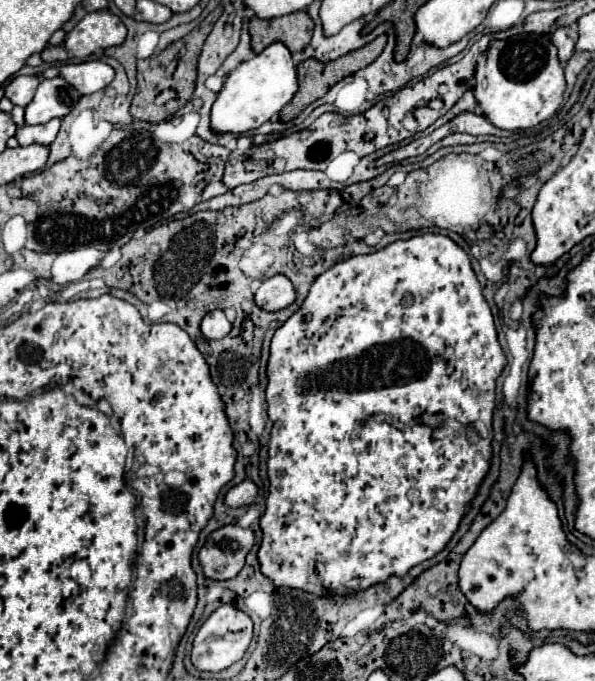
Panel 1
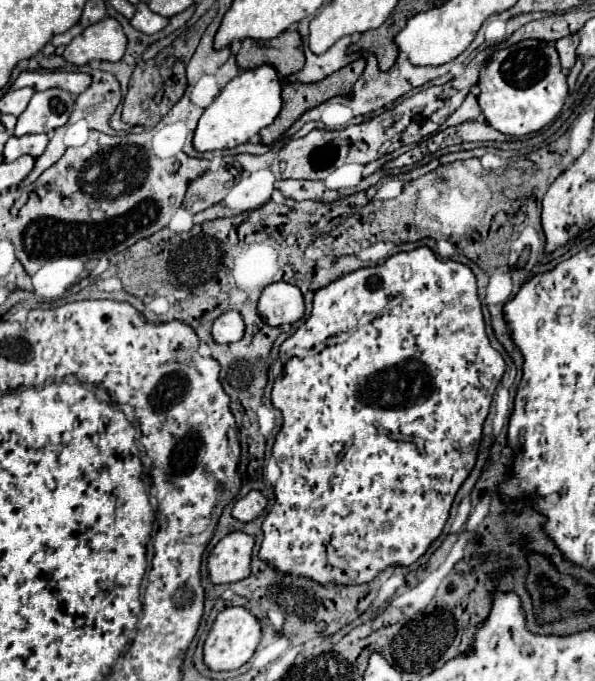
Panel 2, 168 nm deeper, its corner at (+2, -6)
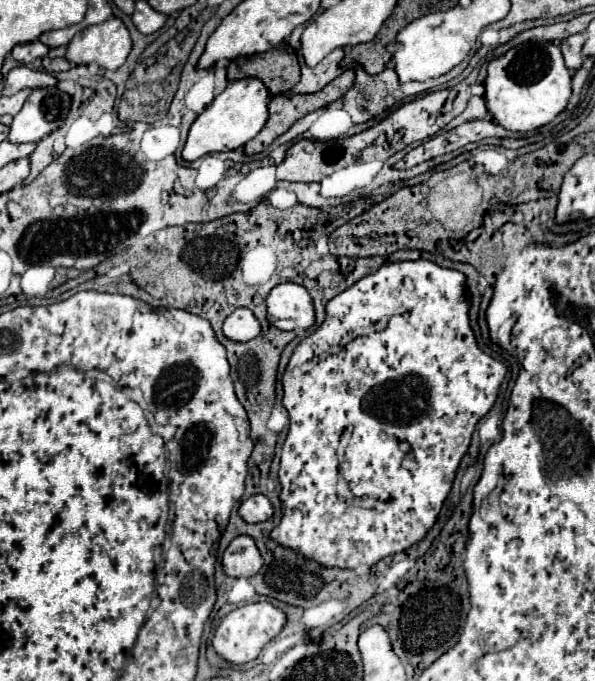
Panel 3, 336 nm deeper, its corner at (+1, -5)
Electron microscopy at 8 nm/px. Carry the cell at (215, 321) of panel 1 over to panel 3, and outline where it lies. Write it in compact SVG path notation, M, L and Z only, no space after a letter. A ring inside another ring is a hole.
M246 307L236 309L226 321L224 321L224 335L232 341L250 341L262 331L258 319L254 313Z

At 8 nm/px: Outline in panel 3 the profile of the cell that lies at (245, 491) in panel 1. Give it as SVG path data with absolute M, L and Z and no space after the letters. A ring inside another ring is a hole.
M252 495L240 505L240 515L246 523L262 523L274 515L274 507L266 495Z

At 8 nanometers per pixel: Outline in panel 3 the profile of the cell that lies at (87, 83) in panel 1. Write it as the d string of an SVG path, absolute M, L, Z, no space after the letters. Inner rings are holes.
M20 65L6 75L2 95L14 95L20 89L36 89L36 87L52 87L52 85L56 85L56 79L50 73Z

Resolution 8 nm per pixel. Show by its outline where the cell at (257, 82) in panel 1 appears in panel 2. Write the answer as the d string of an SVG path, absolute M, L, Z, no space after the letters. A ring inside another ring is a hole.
M261 64L255 70L241 70L213 100L213 104L203 112L199 118L193 146L199 152L207 150L225 150L225 148L235 148L237 144L247 142L251 136L259 134L261 128L269 126L281 106L283 106L283 96L281 96L281 78L275 66L271 64Z

